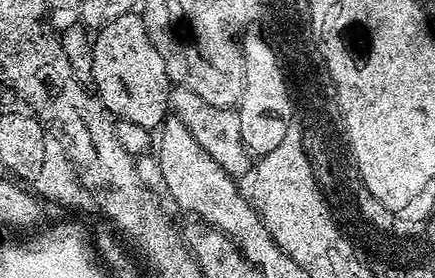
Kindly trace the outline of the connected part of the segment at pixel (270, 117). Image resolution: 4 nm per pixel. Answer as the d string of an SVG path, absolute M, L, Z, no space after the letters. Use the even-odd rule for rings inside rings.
M246 31L241 34L240 44L244 59L244 87L242 99L236 106L240 135L251 154L261 155L273 151L288 131L292 106L291 90L284 74L281 62L272 56L272 47L266 42L261 32Z

